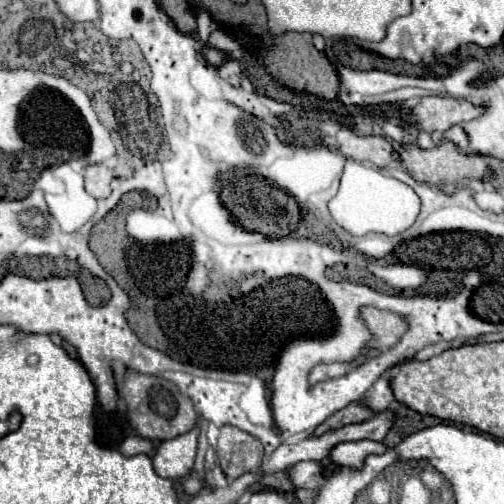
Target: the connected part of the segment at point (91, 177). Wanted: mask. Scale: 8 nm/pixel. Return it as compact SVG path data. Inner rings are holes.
M90 164L86 168L84 180L86 180L86 192L94 198L106 198L110 194L110 180L112 170L106 164Z

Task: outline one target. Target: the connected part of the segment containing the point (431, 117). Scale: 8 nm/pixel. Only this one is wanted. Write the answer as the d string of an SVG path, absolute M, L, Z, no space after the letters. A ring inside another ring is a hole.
M426 96L412 108L416 118L414 126L426 132L446 132L454 124L476 120L482 112L486 112L486 108L450 96Z

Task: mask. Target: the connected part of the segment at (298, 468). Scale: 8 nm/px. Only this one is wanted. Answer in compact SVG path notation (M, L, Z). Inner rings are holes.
M318 462L294 464L294 468L290 468L290 472L286 472L286 476L290 478L294 488L316 490L318 488L318 480L320 480L320 464Z

